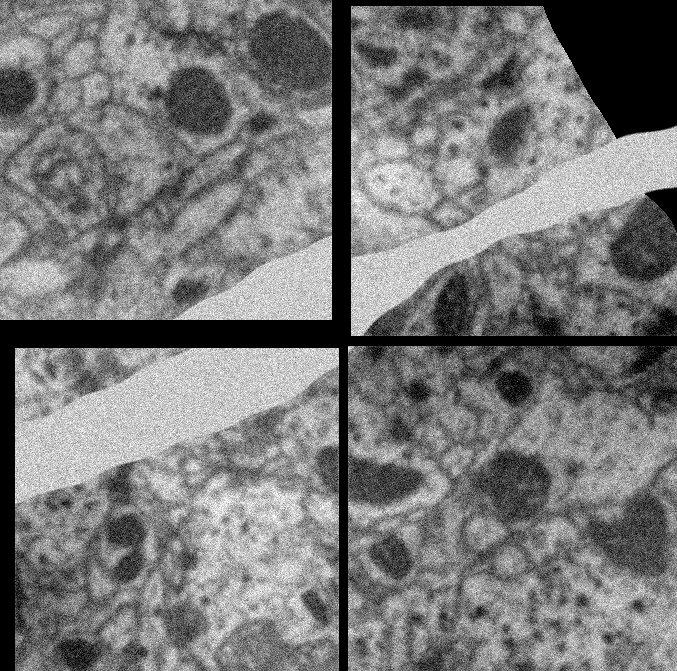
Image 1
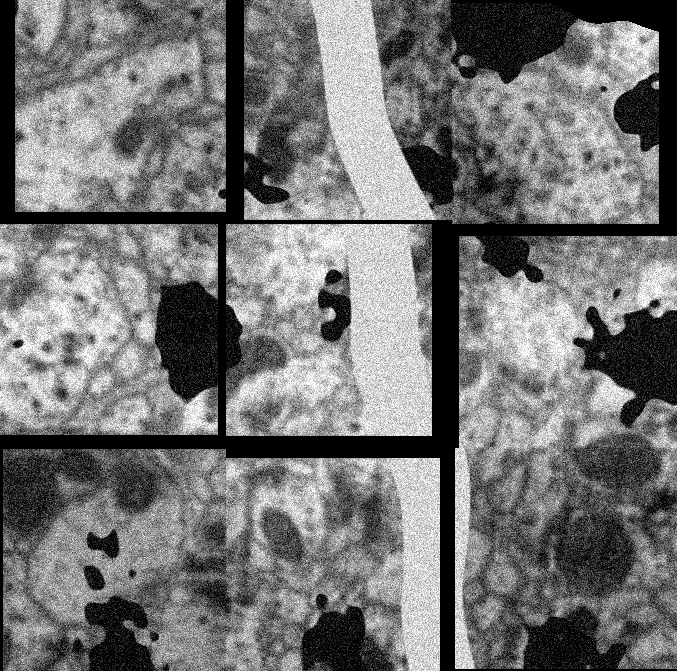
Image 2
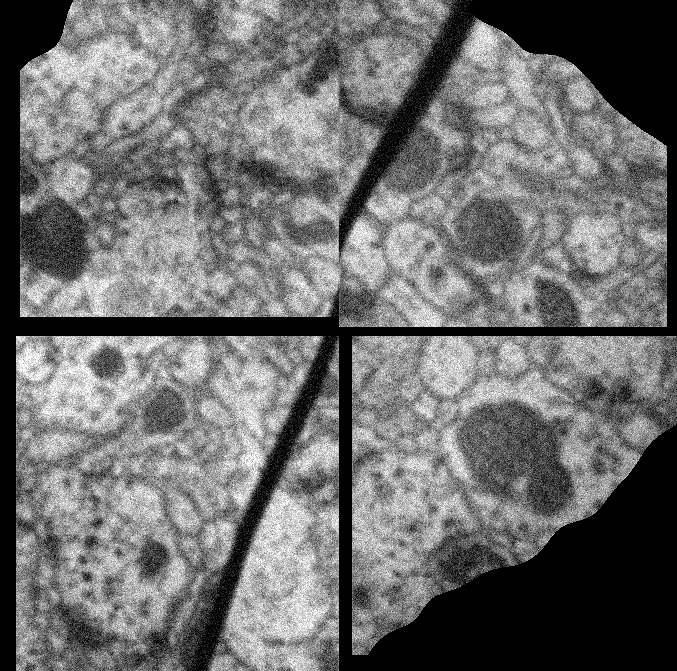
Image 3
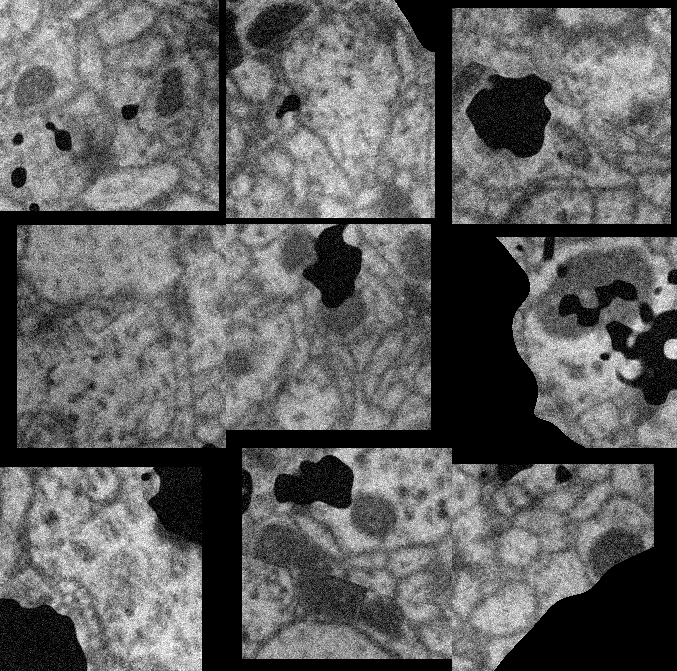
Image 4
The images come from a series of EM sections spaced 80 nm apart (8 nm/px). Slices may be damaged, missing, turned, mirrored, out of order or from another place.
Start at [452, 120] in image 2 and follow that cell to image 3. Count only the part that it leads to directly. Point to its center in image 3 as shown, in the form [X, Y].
[127, 114]

